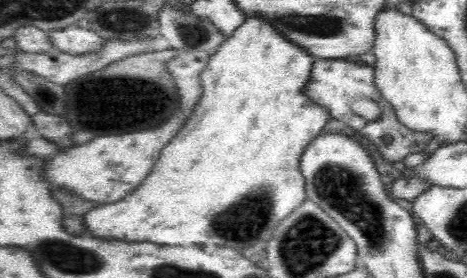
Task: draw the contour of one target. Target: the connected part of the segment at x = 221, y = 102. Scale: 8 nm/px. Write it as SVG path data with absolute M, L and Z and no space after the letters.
M249 17L243 21L235 32L225 39L225 42L218 46L217 52L214 52L209 59L205 71L201 72L201 87L203 94L197 106L193 108L193 114L187 118L185 126L181 128L167 144L163 147L153 170L149 176L137 187L126 194L117 202L99 206L91 212L87 212L83 218L85 230L91 237L101 237L103 239L121 239L125 241L149 241L161 245L195 245L208 243L231 247L242 251L255 246L257 242L267 242L277 228L277 224L284 218L287 218L302 202L305 202L307 193L305 192L305 177L299 170L299 160L301 154L305 152L305 147L317 136L323 133L323 126L329 122L331 113L325 106L321 106L309 99L305 95L305 86L307 81L312 78L312 66L315 63L315 57L301 45L291 43L287 37L283 37L269 21L261 17Z

